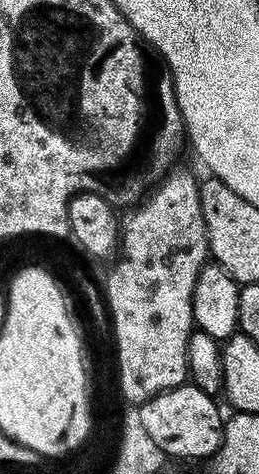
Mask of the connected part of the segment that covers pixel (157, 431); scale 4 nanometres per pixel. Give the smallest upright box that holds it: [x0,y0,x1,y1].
[138,383,225,458]

